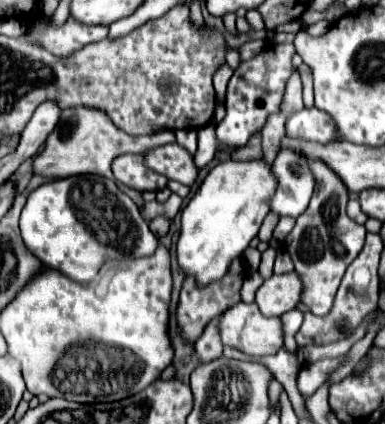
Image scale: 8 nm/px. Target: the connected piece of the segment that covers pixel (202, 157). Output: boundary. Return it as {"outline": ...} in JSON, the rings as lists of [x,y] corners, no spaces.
{"outline":[[[208,123],[202,131],[198,131],[198,151],[196,151],[196,157],[194,157],[194,163],[198,169],[206,167],[212,159],[214,159],[214,153],[216,153],[216,141],[214,141],[214,125]]]}

